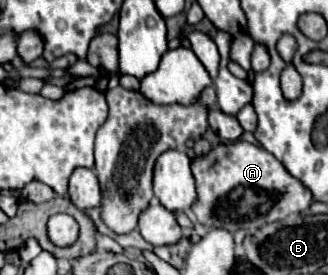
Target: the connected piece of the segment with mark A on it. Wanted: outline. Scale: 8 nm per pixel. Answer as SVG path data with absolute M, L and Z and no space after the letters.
M246 140L228 144L220 142L210 152L194 156L190 168L198 194L190 210L194 212L196 222L204 228L222 228L236 232L240 228L252 230L254 226L256 230L266 222L276 222L288 214L304 212L312 204L312 194L286 172L274 154Z

